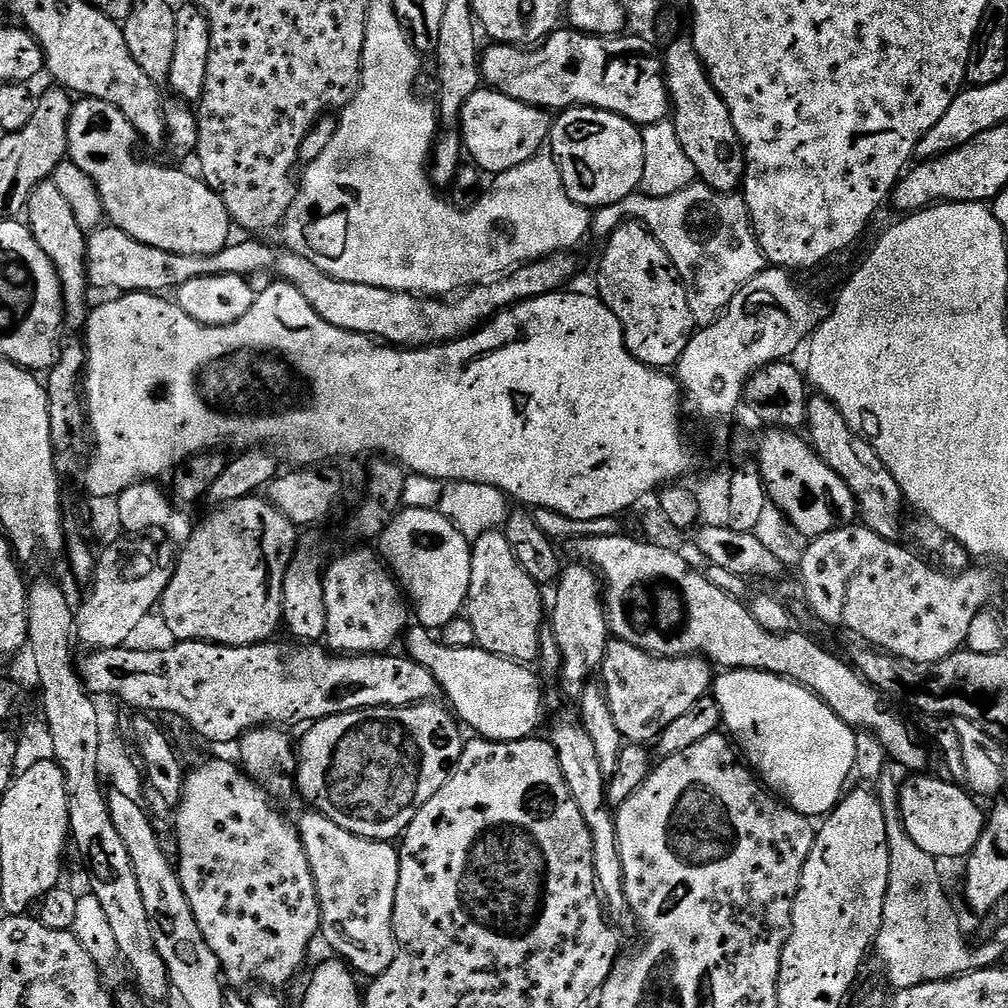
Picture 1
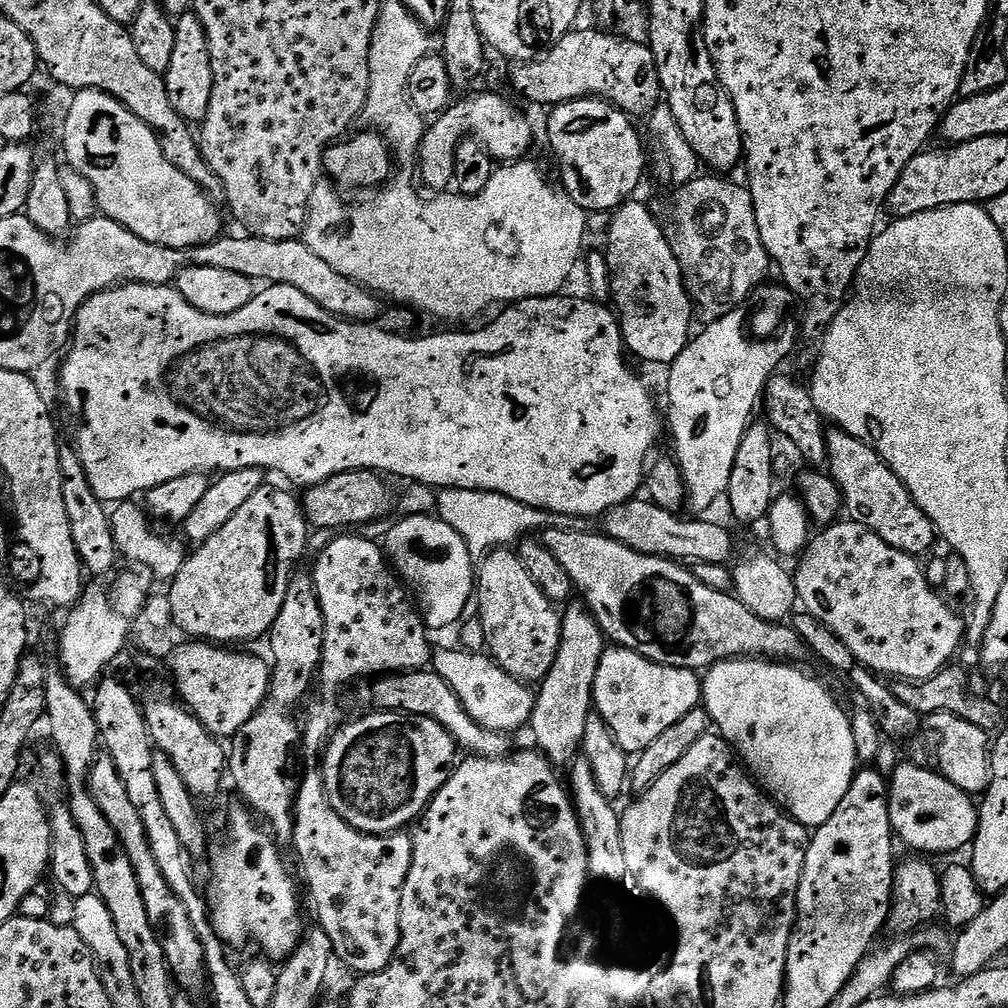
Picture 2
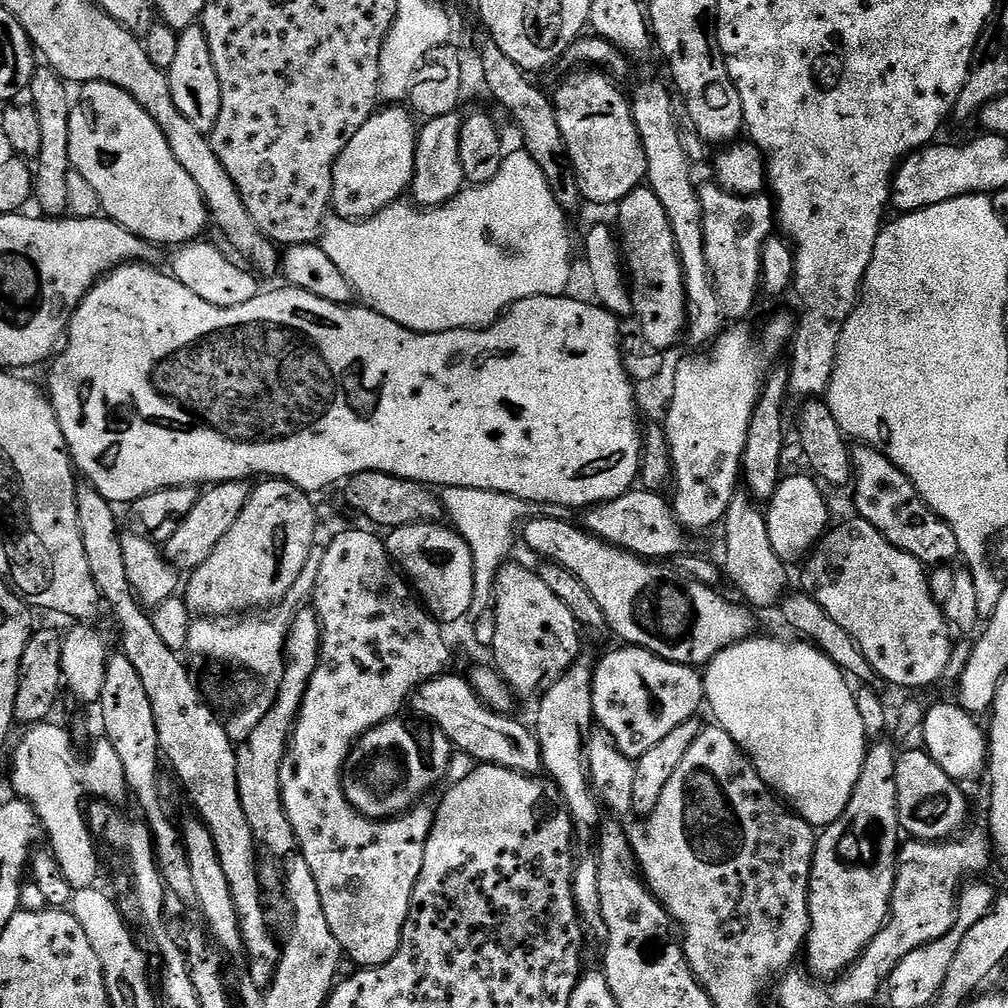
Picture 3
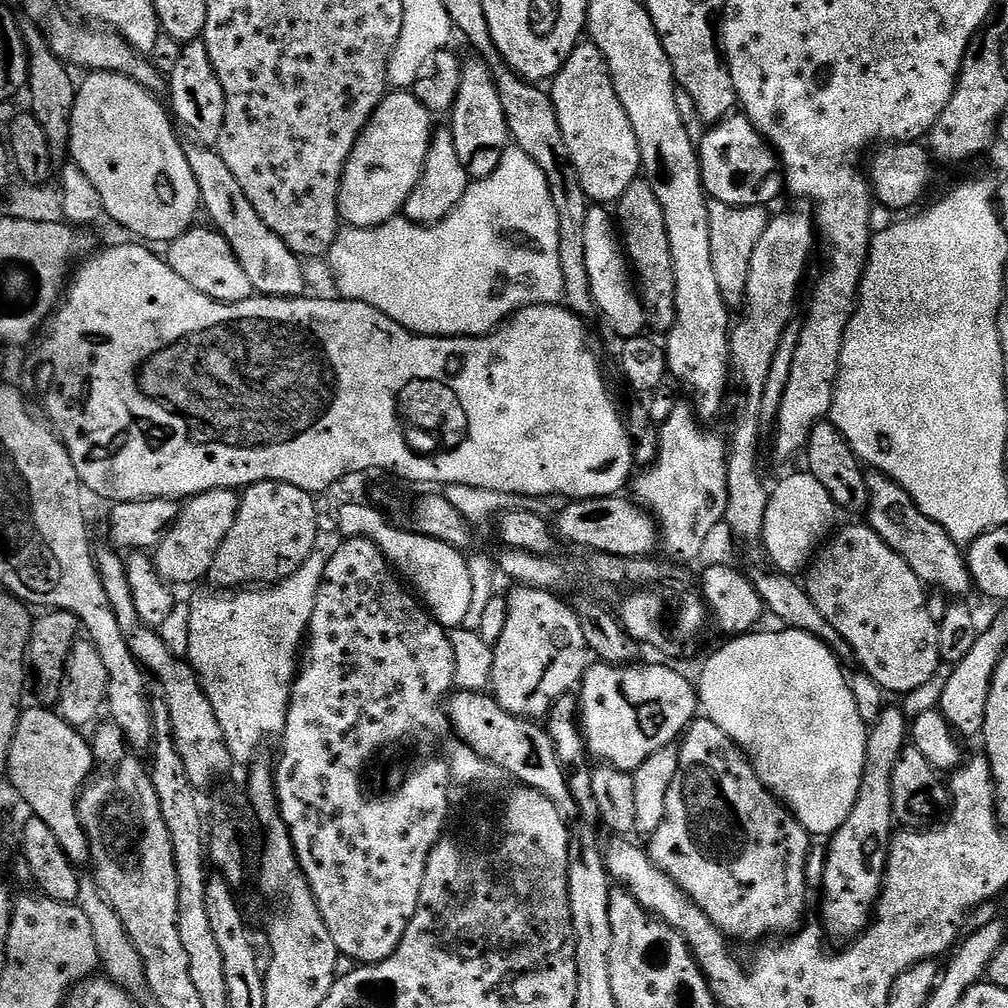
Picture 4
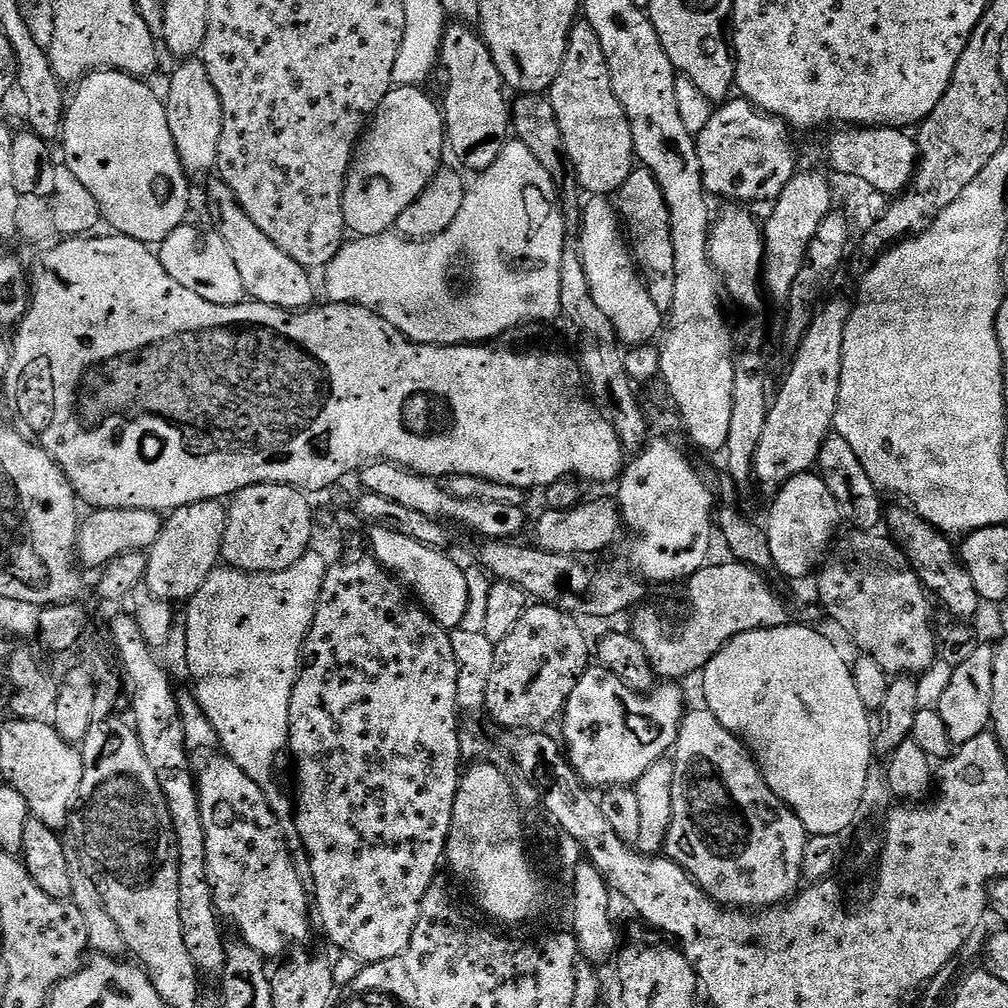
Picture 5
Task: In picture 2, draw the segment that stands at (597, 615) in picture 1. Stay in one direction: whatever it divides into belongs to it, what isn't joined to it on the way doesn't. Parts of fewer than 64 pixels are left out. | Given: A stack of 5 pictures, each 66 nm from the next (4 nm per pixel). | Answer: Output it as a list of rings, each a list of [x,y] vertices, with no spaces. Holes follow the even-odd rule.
[[[583,604],[567,605],[561,617],[563,626],[558,658],[550,674],[541,681],[535,708],[529,720],[529,729],[539,751],[555,767],[562,768],[574,762],[585,736],[586,719],[592,714],[594,679],[597,677],[601,656],[606,651],[606,637],[591,611]]]

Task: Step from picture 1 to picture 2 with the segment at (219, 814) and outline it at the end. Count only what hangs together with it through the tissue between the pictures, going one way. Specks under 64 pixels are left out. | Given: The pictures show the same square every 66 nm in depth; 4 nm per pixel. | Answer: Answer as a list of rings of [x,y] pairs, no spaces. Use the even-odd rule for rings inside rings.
[[[239,807],[228,816],[228,837],[224,844],[217,848],[215,845],[210,852],[212,881],[208,884],[208,892],[206,888],[208,914],[218,938],[229,949],[235,950],[253,940],[269,960],[283,962],[296,951],[306,928],[306,923],[300,917],[300,892],[296,889],[296,880],[292,877],[283,854],[280,853],[281,845],[261,827],[257,817],[247,807]]]

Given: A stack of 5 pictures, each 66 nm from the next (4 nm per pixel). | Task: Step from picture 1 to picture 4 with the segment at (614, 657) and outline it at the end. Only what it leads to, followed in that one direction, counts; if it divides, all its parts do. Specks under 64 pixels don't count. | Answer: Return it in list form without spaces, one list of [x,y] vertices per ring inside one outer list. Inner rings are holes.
[[[596,662],[584,673],[584,679],[578,685],[578,724],[582,729],[587,755],[592,760],[600,760],[596,762],[601,765],[629,774],[667,744],[679,741],[688,725],[698,716],[698,692],[693,681],[691,684],[682,673],[663,668],[660,664],[638,667]]]

